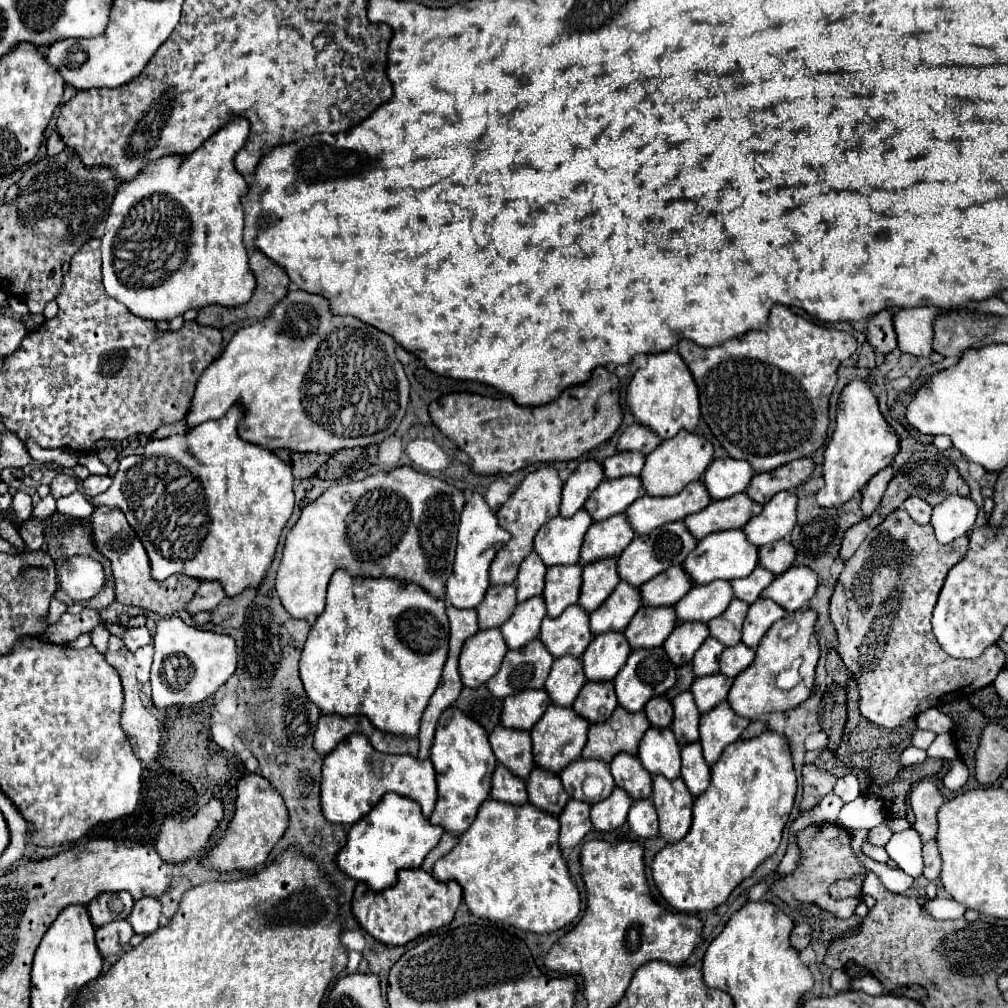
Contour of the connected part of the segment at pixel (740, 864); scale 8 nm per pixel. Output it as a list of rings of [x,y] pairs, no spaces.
[[[767,730],[767,734],[761,734],[751,742],[737,740],[727,746],[711,768],[711,786],[693,804],[693,824],[689,834],[683,840],[659,850],[651,864],[653,882],[667,906],[683,914],[711,912],[721,906],[733,888],[749,878],[751,872],[779,848],[781,832],[795,802],[795,792],[797,780],[783,736]]]

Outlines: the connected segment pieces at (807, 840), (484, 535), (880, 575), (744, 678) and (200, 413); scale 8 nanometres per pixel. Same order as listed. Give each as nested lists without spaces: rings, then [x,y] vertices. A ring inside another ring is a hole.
[[[835,824],[807,826],[805,830],[799,832],[799,838],[797,838],[797,844],[801,850],[801,860],[799,860],[797,870],[785,878],[775,880],[775,884],[771,886],[771,892],[793,908],[797,908],[797,904],[801,904],[801,902],[809,902],[809,904],[819,904],[821,908],[829,910],[837,918],[849,918],[855,912],[855,906],[861,902],[861,898],[857,898],[857,900],[855,898],[833,900],[827,892],[831,882],[835,882],[839,878],[851,878],[855,874],[861,874],[861,876],[867,874],[865,866],[861,866],[855,860],[849,842],[851,842],[849,832],[839,830],[839,826],[835,826]]]
[[[473,494],[461,512],[459,534],[457,534],[457,554],[453,564],[453,574],[447,580],[447,598],[455,608],[475,608],[481,604],[487,588],[489,588],[489,566],[495,558],[497,550],[511,536],[497,524],[495,512],[485,504],[481,494]]]
[[[905,508],[891,512],[877,528],[869,532],[851,560],[845,562],[831,596],[831,620],[837,628],[837,652],[845,666],[855,674],[859,684],[859,710],[873,724],[897,728],[905,720],[921,714],[927,708],[963,698],[979,688],[989,686],[1005,666],[1005,652],[999,646],[987,646],[979,658],[957,660],[945,654],[931,632],[931,612],[947,572],[965,556],[969,538],[957,538],[951,544],[939,546],[931,526],[915,524]]]
[[[797,610],[795,618],[797,618],[797,634],[793,634],[789,638],[781,638],[779,632],[787,624],[787,620],[775,622],[775,626],[771,626],[771,630],[767,630],[765,638],[759,642],[757,656],[751,662],[751,666],[745,668],[735,678],[735,682],[733,682],[733,686],[727,694],[727,702],[731,704],[731,708],[735,710],[737,716],[747,718],[747,720],[757,720],[757,718],[761,718],[765,714],[771,714],[771,712],[787,712],[787,710],[799,706],[811,694],[813,678],[815,678],[815,666],[817,666],[817,660],[819,660],[819,642],[817,642],[815,630],[813,630],[817,614],[813,610]],[[795,658],[803,658],[801,682],[793,690],[779,690],[775,686],[775,678],[781,670],[791,668],[791,662]]]
[[[291,290],[269,312],[267,318],[263,318],[261,322],[255,322],[255,324],[251,324],[247,328],[237,330],[235,336],[231,338],[231,342],[227,344],[227,348],[223,350],[223,354],[211,366],[207,366],[207,370],[203,372],[203,378],[199,378],[199,382],[197,382],[197,390],[195,390],[195,396],[193,396],[193,402],[191,402],[191,410],[189,410],[189,416],[187,416],[189,428],[195,426],[195,424],[201,424],[205,420],[213,420],[213,418],[223,416],[235,404],[237,398],[241,398],[241,402],[245,406],[245,416],[239,422],[239,436],[243,440],[247,440],[251,444],[257,444],[257,446],[263,446],[263,448],[269,448],[269,450],[289,448],[293,452],[319,452],[319,454],[327,452],[327,454],[333,454],[333,452],[337,452],[341,448],[379,444],[381,440],[389,438],[399,428],[399,422],[405,416],[407,402],[409,402],[409,380],[407,380],[407,376],[403,372],[401,362],[395,356],[395,340],[389,334],[385,334],[385,332],[381,332],[381,330],[357,320],[355,316],[337,316],[337,314],[333,314],[331,308],[329,308],[329,300],[321,298],[319,294]]]

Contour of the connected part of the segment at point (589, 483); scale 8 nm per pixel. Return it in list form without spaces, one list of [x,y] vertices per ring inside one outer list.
[[[585,460],[581,466],[565,480],[561,492],[559,516],[571,518],[579,508],[583,508],[589,494],[603,482],[603,468],[595,460]]]

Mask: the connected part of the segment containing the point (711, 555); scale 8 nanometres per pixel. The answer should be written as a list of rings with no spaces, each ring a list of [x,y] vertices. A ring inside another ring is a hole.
[[[725,530],[705,536],[697,542],[695,550],[685,558],[681,564],[685,574],[691,578],[693,586],[705,586],[715,580],[733,580],[733,578],[745,578],[749,576],[757,566],[757,548],[743,538],[741,530]]]

